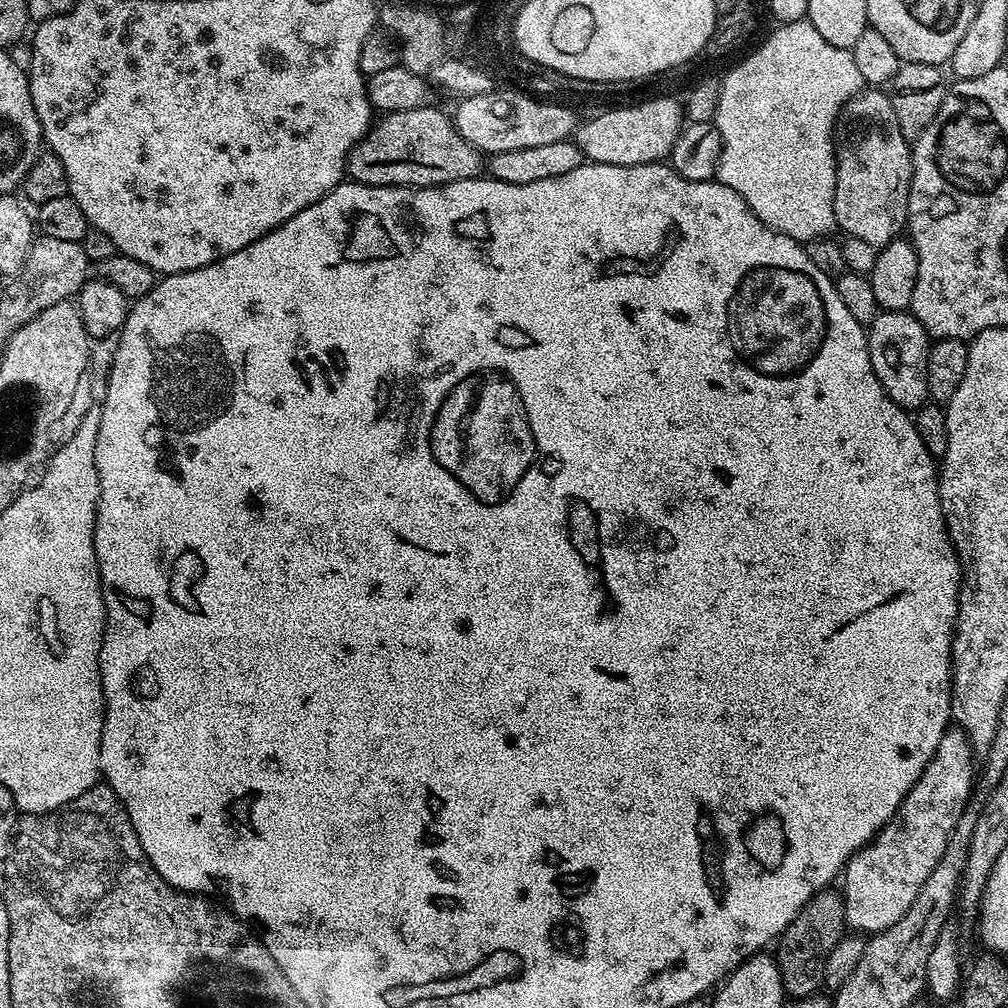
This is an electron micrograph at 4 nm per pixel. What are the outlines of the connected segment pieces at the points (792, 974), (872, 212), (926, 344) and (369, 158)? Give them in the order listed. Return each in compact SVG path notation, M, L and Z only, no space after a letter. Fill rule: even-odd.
M821 889L813 895L806 906L793 915L779 937L780 948L776 953L776 961L783 974L784 991L789 997L811 996L819 989L818 986L821 987L824 960L845 935L843 895L833 890Z
M861 90L857 96L851 96L844 104L838 121L838 135L834 140L834 151L836 153L836 189L834 190L834 214L836 215L836 228L844 231L845 237L853 236L862 238L862 242L870 242L870 246L876 249L885 248L892 240L897 239L905 231L908 222L908 191L912 185L912 153L910 142L898 130L898 118L894 118L894 106L892 96L884 93L884 90Z
M883 310L876 313L874 322L867 329L868 349L870 350L870 366L874 366L874 374L878 382L886 390L886 394L897 404L899 408L905 410L915 410L929 403L928 394L928 349L930 347L930 337L927 330L918 322L911 311L885 312Z
M425 106L381 115L368 129L368 133L350 150L346 165L347 175L358 184L409 188L434 188L437 184L477 179L485 171L485 157L474 145L466 142L462 134L458 134L453 117L449 113L447 116L432 107Z

